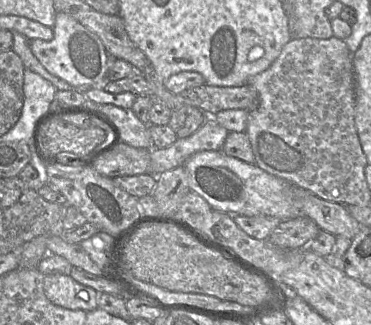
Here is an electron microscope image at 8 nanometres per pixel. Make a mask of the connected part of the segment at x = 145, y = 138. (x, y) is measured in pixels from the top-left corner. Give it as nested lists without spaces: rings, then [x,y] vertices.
[[[93,101],[84,106],[87,110],[100,114],[117,129],[120,141],[135,148],[150,149],[152,139],[149,125],[141,122],[132,109],[124,109],[112,104],[100,104]]]

